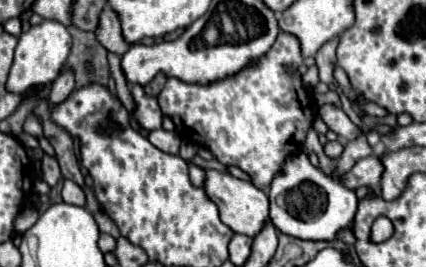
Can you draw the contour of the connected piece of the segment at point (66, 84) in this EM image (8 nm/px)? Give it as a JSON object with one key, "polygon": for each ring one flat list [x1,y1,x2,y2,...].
{"polygon":[[64,71,54,83,52,83,52,105,64,103,68,99,68,95,74,91,74,75,72,71]]}

